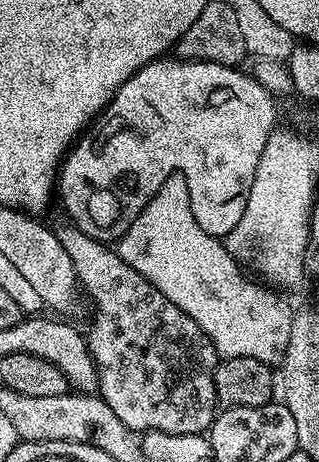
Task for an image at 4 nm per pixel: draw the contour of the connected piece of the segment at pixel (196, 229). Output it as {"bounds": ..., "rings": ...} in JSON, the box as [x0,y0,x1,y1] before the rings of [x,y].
{"bounds":[116,173,295,364],"rings":[[[175,173],[164,181],[158,194],[152,197],[152,201],[148,201],[146,208],[135,217],[121,239],[117,240],[116,250],[125,263],[136,269],[136,273],[143,275],[160,293],[164,293],[164,297],[168,297],[168,301],[172,301],[172,305],[188,313],[188,317],[192,317],[192,321],[204,329],[222,359],[256,357],[256,361],[281,364],[288,349],[288,337],[292,337],[295,308],[290,308],[289,301],[281,299],[277,290],[261,282],[249,283],[238,268],[239,260],[230,255],[225,242],[213,239],[204,233],[204,229],[200,229],[200,225],[196,225],[185,177]]]}

